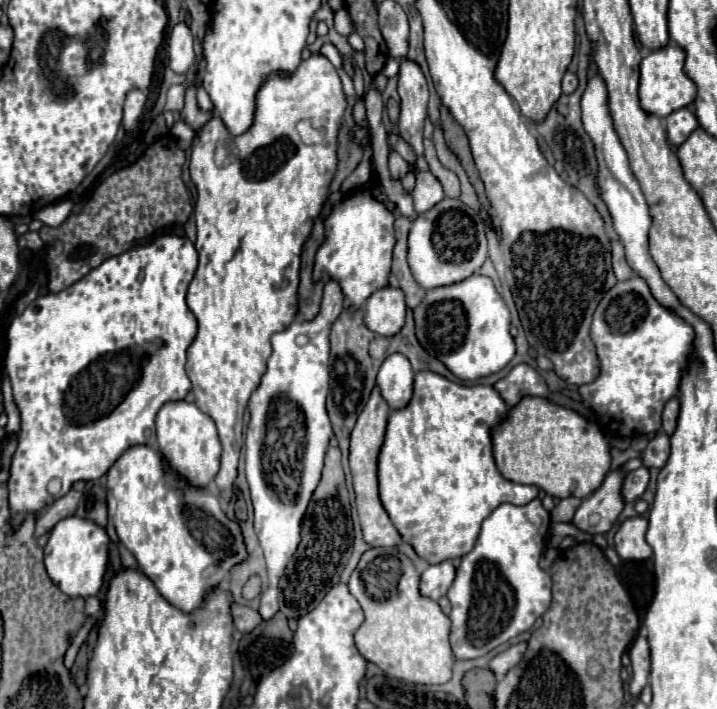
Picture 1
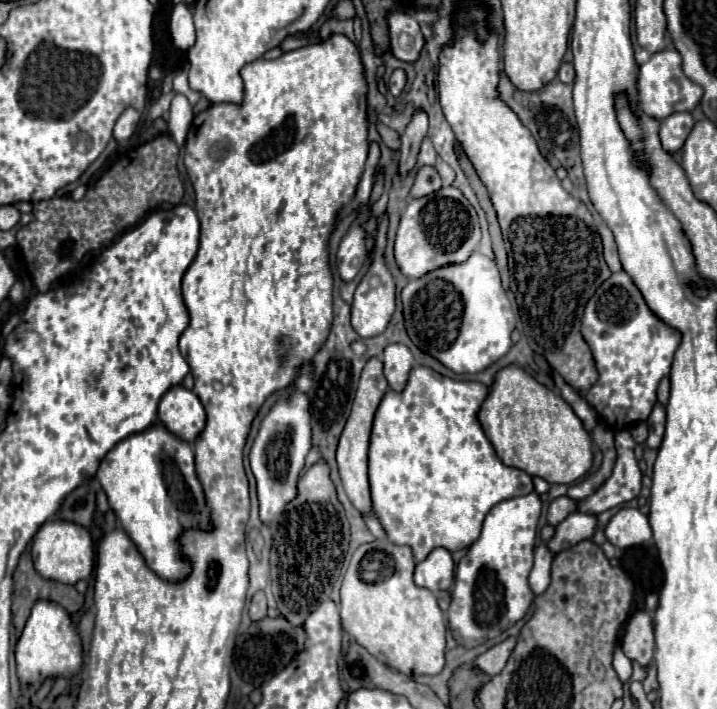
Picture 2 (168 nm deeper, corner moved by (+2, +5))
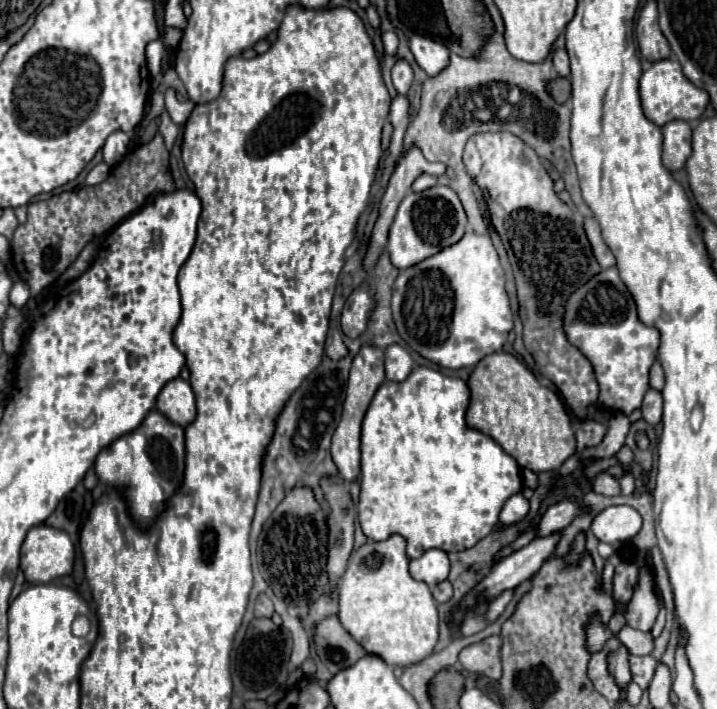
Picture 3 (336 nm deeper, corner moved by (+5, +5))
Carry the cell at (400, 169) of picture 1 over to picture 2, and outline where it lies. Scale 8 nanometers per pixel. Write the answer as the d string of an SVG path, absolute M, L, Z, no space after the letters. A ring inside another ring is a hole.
M424 166L424 170L420 168L416 172L416 180L410 190L410 198L422 198L422 196L428 196L440 188L442 188L442 180L440 180L440 174L436 172L436 168Z

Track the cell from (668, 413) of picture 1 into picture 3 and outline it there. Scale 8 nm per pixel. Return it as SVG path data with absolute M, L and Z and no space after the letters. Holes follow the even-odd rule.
M655 360L653 366L651 366L651 380L649 380L649 384L651 384L655 390L661 390L661 388L663 388L663 368L661 368L659 360Z

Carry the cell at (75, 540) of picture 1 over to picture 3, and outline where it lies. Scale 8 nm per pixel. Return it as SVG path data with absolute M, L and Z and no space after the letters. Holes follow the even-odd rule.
M33 526L21 546L21 570L29 584L45 584L73 568L73 544L63 530Z

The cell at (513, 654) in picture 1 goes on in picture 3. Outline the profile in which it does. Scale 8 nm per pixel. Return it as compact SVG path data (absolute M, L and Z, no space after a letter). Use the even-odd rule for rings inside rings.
M489 636L477 644L471 644L461 650L459 664L469 672L479 672L493 680L501 678L501 638Z

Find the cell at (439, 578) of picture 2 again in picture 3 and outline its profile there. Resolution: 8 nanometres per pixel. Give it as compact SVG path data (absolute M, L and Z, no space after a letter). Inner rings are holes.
M427 550L421 558L409 562L409 572L415 580L433 588L449 576L449 558L441 550Z

